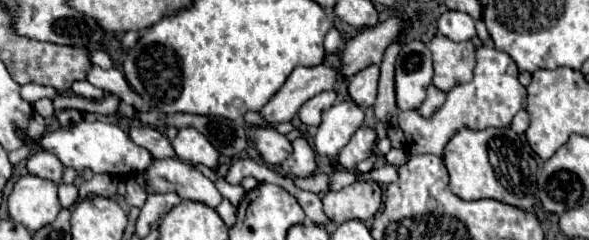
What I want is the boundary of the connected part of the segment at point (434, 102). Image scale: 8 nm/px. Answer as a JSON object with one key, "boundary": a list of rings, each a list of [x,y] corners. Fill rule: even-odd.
{"boundary":[[[431,85],[431,87],[427,87],[427,99],[423,101],[423,105],[417,111],[423,117],[431,117],[443,103],[445,103],[445,93],[439,91],[435,85]]]}

